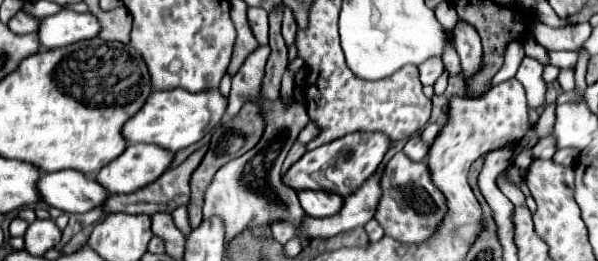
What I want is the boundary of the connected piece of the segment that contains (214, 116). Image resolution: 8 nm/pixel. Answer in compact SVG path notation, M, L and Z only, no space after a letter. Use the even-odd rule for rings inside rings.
M186 89L156 91L150 93L142 109L126 121L122 127L122 137L126 143L148 143L158 145L166 151L180 151L188 145L198 143L212 127L216 127L226 113L226 97L218 89L188 93Z

